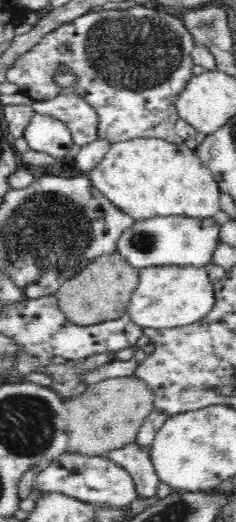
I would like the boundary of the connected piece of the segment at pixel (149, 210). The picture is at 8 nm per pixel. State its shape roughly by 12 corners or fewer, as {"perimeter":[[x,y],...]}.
{"perimeter":[[114,143],[86,176],[138,221],[206,219],[220,187],[185,144]]}

